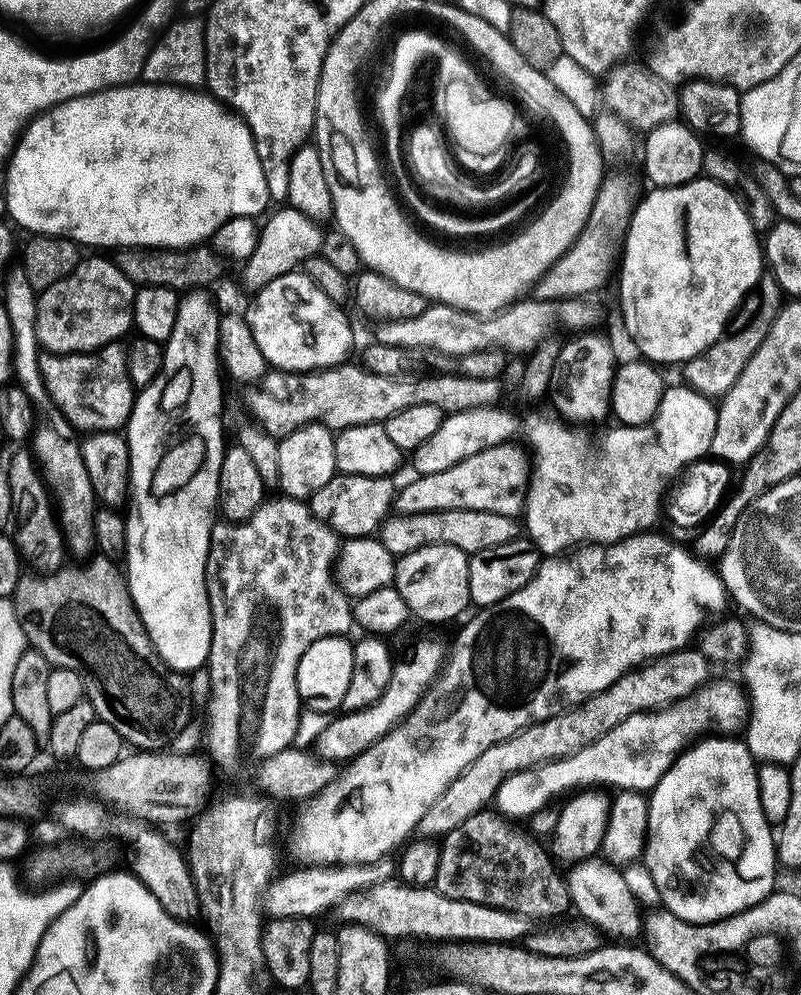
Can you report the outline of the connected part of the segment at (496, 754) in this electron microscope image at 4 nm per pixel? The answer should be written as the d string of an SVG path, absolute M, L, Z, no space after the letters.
M685 646L678 652L667 652L664 656L649 660L639 668L620 676L613 684L606 686L606 690L594 694L588 700L564 709L557 716L551 716L549 720L530 724L521 732L511 736L509 740L490 746L490 750L486 753L487 759L492 759L496 763L494 773L498 780L502 781L515 772L535 768L537 764L546 764L550 760L561 760L564 756L572 756L578 750L602 738L610 730L614 730L612 725L614 720L619 724L626 722L624 714L628 710L634 708L638 710L638 706L644 706L644 712L648 712L648 704L653 704L656 708L656 702L663 702L667 706L668 698L675 698L677 701L693 695L694 686L703 688L709 683L708 668L710 662L695 647Z

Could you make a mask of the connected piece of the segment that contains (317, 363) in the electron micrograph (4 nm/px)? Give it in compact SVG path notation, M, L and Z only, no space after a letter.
M297 270L274 278L274 282L251 297L252 305L246 311L250 334L254 334L258 350L262 350L273 369L284 372L315 372L335 368L349 359L348 351L352 348L352 324L347 314L310 277L302 273Z

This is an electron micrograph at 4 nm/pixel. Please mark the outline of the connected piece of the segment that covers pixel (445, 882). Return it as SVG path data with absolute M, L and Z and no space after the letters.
M485 810L466 818L466 822L462 822L453 832L443 837L438 874L434 881L436 891L446 898L485 904L503 912L512 912L515 916L525 917L532 922L548 922L553 918L563 917L563 912L570 908L567 879L561 873L560 876L556 873L556 868L552 865L551 858L544 853L543 846L534 837L527 836L522 829L515 828L512 824L515 823L499 811Z

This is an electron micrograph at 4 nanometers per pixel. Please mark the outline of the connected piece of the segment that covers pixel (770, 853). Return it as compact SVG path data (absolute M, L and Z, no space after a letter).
M704 738L693 743L691 747L680 753L674 763L668 767L664 777L651 789L648 801L648 835L642 853L642 862L650 870L650 878L654 878L654 886L658 886L660 904L678 918L689 920L692 924L710 924L713 920L726 920L729 916L737 916L745 912L768 896L771 896L776 884L776 868L778 869L778 844L774 839L773 829L764 816L760 801L760 778L757 761L748 753L747 743L740 738Z

